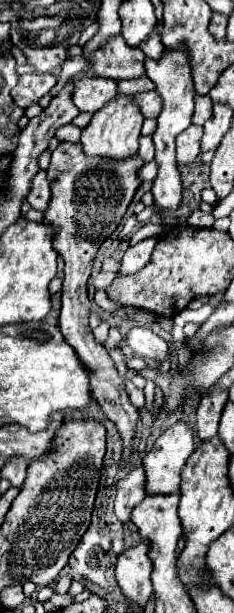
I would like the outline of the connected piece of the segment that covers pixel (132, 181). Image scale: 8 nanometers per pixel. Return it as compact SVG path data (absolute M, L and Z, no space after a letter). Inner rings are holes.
M63 141L53 151L51 165L47 169L47 179L51 185L51 201L45 211L45 223L53 223L57 227L55 249L65 261L65 277L61 291L61 313L59 313L59 329L65 341L75 349L77 357L91 371L91 395L99 403L105 417L117 427L123 453L121 461L127 463L133 455L133 437L137 429L137 409L131 405L125 381L119 377L117 367L103 345L95 343L93 333L89 329L89 297L87 297L87 281L91 275L91 265L97 255L101 243L121 225L123 215L141 185L139 169L143 167L143 159L139 155L131 155L127 159L107 159L107 157L91 157L83 151L81 143Z

